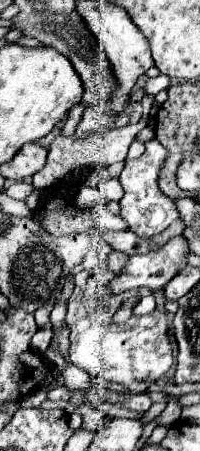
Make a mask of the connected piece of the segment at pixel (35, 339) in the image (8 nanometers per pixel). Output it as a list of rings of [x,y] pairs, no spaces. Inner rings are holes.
[[[40,330],[37,331],[31,339],[31,347],[33,350],[38,352],[38,354],[42,354],[44,350],[46,350],[50,344],[51,334],[48,332],[40,333]]]

